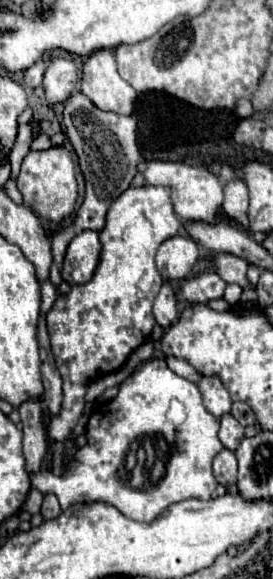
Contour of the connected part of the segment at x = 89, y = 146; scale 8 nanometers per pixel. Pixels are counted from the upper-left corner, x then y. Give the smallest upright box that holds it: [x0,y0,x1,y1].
[50,92,142,288]

